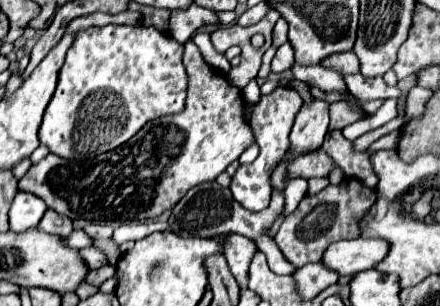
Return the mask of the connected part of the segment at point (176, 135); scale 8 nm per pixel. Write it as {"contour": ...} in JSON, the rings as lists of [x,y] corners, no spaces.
{"contour":[[[192,41],[184,45],[182,61],[188,73],[188,97],[180,113],[148,121],[132,141],[92,159],[68,161],[46,155],[18,181],[18,191],[34,193],[44,199],[48,209],[70,219],[132,221],[158,217],[174,207],[188,189],[214,181],[254,143],[254,135],[242,117],[242,91],[206,65]]]}

